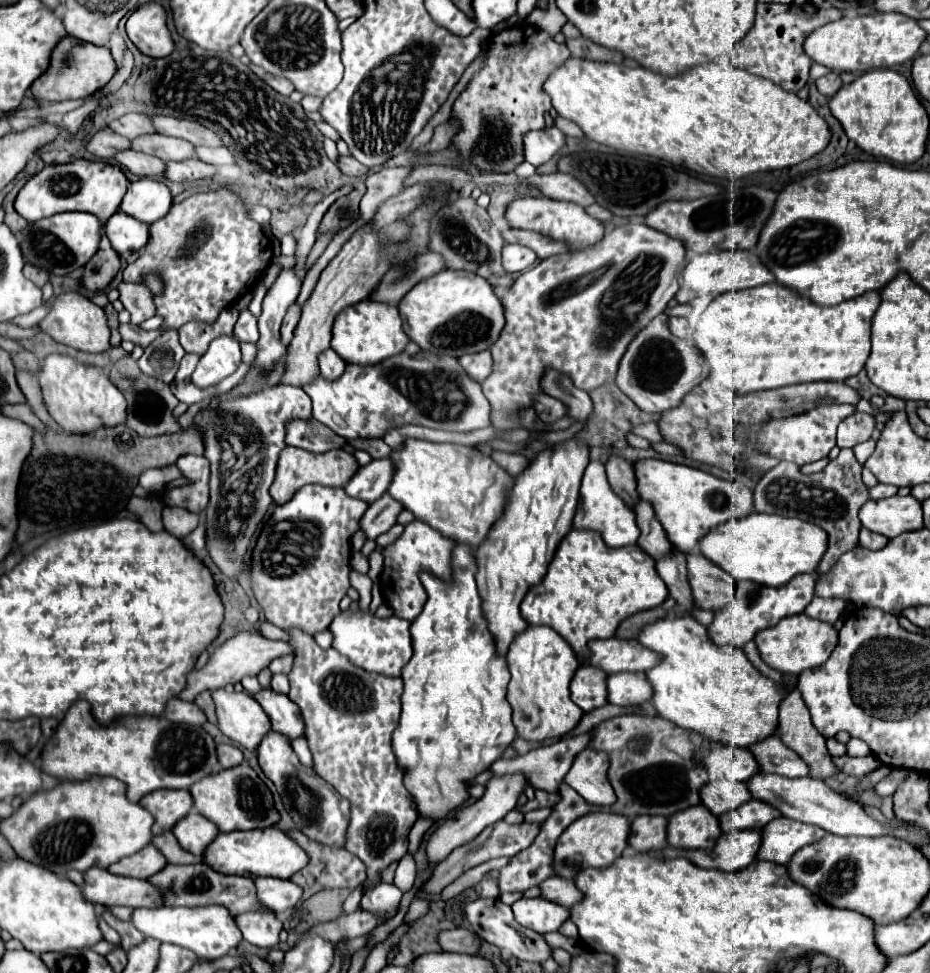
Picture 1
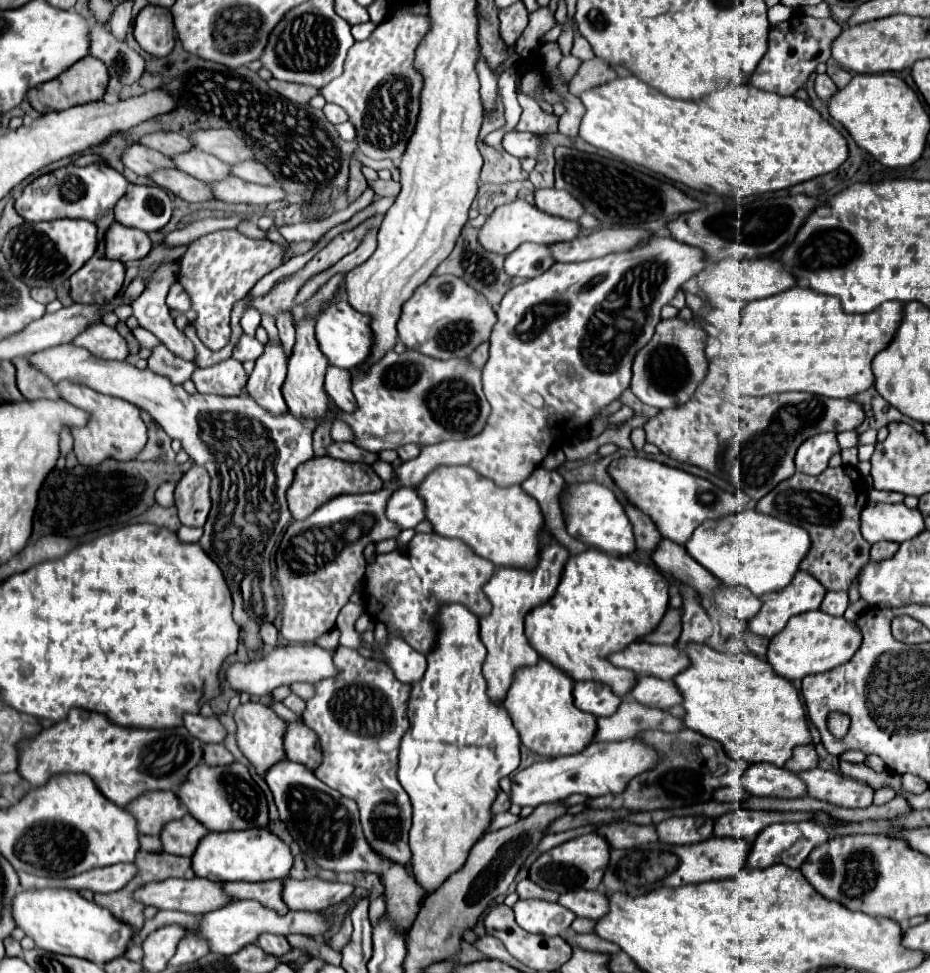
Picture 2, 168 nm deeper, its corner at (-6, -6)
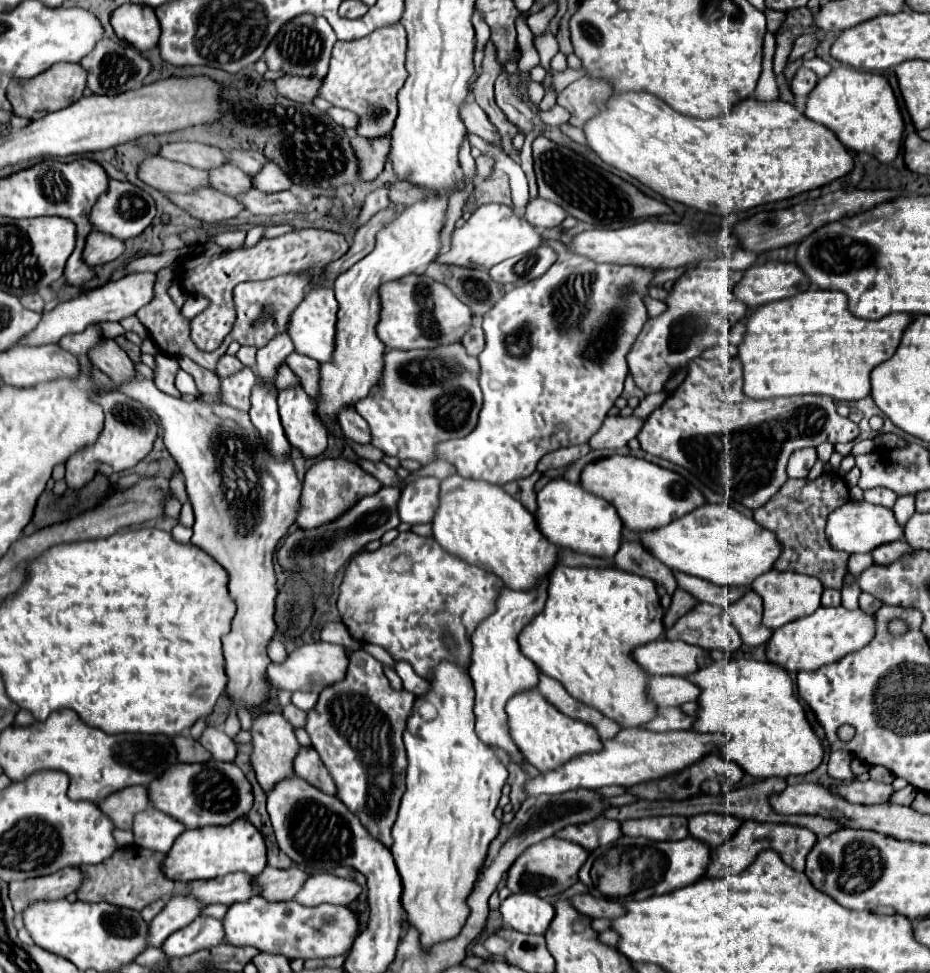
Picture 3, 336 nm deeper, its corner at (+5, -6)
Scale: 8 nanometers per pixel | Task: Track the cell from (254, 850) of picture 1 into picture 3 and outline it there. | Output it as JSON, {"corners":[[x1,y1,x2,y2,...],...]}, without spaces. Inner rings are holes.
{"corners":[[235,819,235,823,227,827,199,827,187,829,177,837,177,843,167,853,163,863,165,875,175,883,191,883,197,879,215,879,227,873,249,873,259,875,267,865,267,849,263,835,245,819]]}

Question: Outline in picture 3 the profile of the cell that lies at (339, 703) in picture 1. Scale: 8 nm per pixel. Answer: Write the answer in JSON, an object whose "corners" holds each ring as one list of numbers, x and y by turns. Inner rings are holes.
{"corners":[[367,651,349,657,347,677,325,687,317,705,307,713,305,731,315,751,331,773,339,799,361,819,367,831,385,847,391,847,391,827,399,801,405,793,407,755,403,731,415,697,409,691,395,691,383,673,383,665]]}

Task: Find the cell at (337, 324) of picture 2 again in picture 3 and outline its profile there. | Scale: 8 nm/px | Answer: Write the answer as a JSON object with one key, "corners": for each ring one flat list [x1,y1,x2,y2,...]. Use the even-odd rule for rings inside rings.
{"corners":[[313,287,307,291,305,299,295,309,291,323,289,323,289,337,295,345,295,351,301,355,309,355,319,363,331,359,333,353,333,339,335,339,335,321,337,321,337,301,333,287]]}

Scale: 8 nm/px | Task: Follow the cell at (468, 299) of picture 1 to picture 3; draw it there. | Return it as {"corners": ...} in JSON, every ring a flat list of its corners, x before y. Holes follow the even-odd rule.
{"corners":[[407,275,395,281,383,283,379,287,379,303,381,303,381,313,377,323,377,335,389,349,433,349,439,345,457,343,471,327,469,307,465,307,465,303,461,303,449,291,449,287,445,287,443,283,431,281,431,277,427,275]]}

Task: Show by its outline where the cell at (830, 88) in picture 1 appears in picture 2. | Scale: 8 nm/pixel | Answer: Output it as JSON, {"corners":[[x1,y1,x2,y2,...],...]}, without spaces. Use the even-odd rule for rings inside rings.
{"corners":[[818,75,816,77,816,95,820,99,828,101,832,95,836,95,836,91,838,91,838,87,836,87,836,83,828,75]]}

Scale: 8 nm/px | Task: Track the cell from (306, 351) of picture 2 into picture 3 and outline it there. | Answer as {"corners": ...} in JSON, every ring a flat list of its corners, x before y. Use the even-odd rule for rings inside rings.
{"corners":[[303,387,277,393,279,415,285,435,305,459,315,459,327,449,327,429,313,413,313,401]]}

